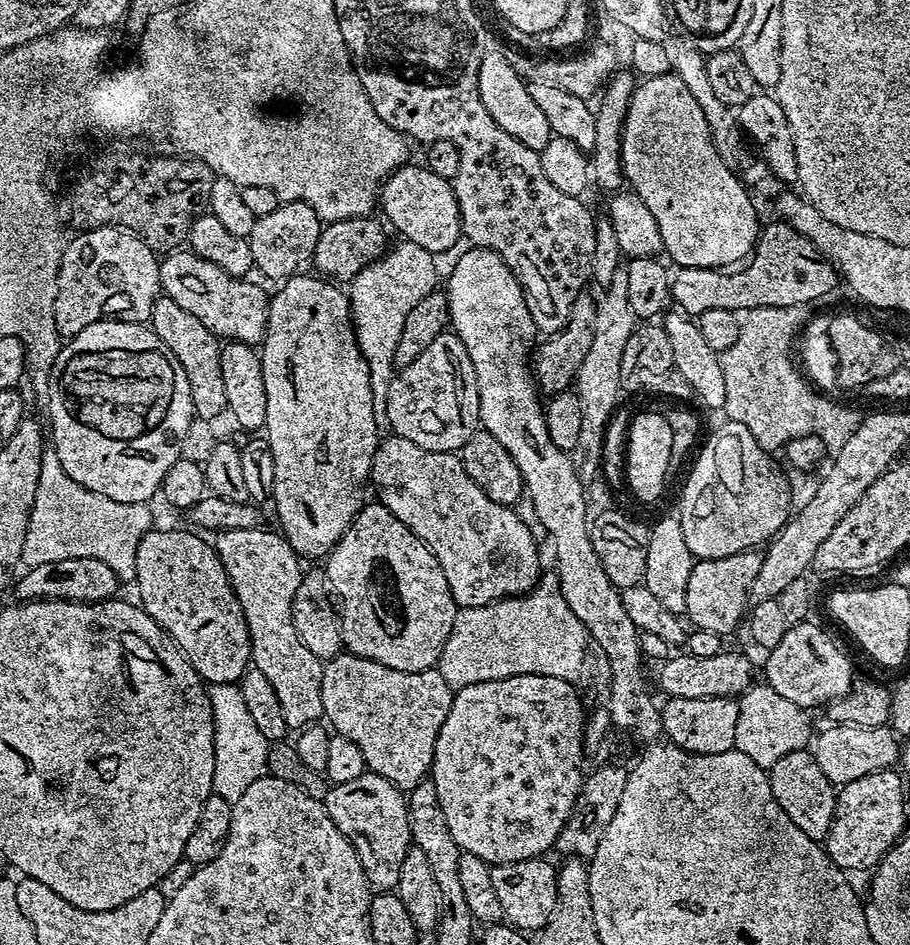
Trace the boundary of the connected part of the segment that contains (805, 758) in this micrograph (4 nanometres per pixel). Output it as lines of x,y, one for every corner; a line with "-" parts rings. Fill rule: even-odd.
811,751
791,752
778,758
778,762
767,769
767,774
772,797
778,802
782,814
786,814
786,818
811,840
823,841
832,821
837,789
824,777
822,770
818,770

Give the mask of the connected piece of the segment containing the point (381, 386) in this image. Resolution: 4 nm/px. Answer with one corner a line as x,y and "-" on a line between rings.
400,242
397,248
389,247
380,259
367,264
347,285
346,295
352,327
356,333
356,347
368,363
372,405
377,413
383,414
386,410
388,384
394,375
392,359
398,346
398,334
402,334
402,322
406,322
406,314
410,314
410,310
414,310
414,306
422,302
422,298
437,291
436,260
433,253
413,248
407,242

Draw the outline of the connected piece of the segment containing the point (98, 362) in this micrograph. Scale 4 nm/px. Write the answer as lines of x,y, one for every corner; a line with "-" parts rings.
99,320
78,335
71,337
61,347
55,360
52,362
52,371
46,385
48,391
48,416
52,419
52,432
50,428
50,447
58,454
58,462
66,474
74,482
78,482
86,490
94,494
102,494
108,500
114,502
134,502
143,504
151,501
152,495
160,492
160,483
164,481
166,470
174,466
174,462
180,459
180,443
186,435
186,426
194,419
192,410
192,395
190,394
190,382
186,378
186,370
174,358
174,354
152,332
151,327
142,324
131,324
121,320

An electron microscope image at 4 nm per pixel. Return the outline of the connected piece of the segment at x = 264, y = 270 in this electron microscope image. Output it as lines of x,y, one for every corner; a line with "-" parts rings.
301,200
283,201
270,214
256,217
254,230
246,237
250,246
250,258
253,269
261,272
268,280
283,282
301,271
303,264
307,265
314,254
314,246
318,246
318,238
322,222
314,214
310,205

